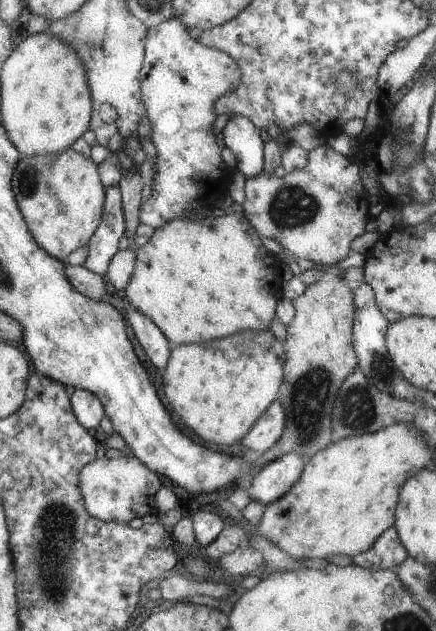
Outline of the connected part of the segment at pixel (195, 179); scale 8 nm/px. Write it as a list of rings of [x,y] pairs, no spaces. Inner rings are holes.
[[[172,16],[165,22],[148,28],[144,56],[138,74],[141,102],[145,116],[150,122],[151,142],[156,155],[150,157],[155,170],[150,184],[151,195],[140,204],[138,221],[158,229],[171,219],[189,217],[203,219],[214,210],[217,200],[224,194],[224,187],[230,176],[230,169],[223,163],[220,146],[215,143],[212,122],[216,119],[213,103],[222,94],[233,90],[239,82],[240,70],[230,56],[223,51],[204,47],[199,39],[187,35],[187,27]]]

